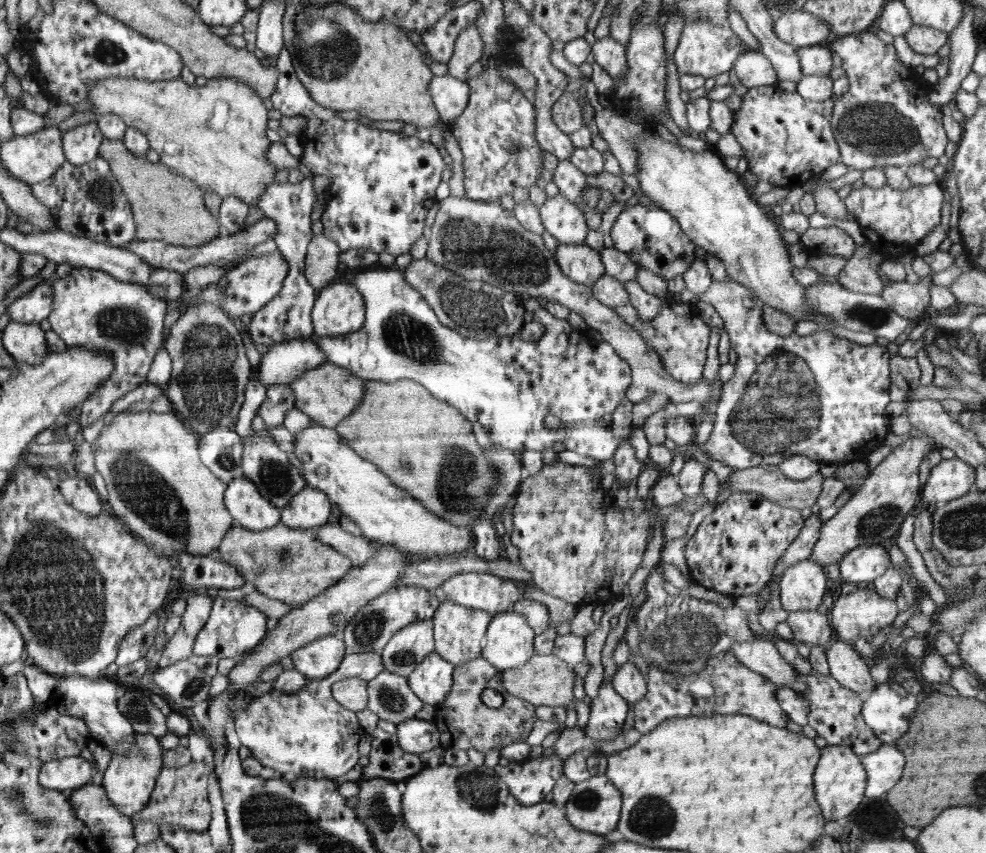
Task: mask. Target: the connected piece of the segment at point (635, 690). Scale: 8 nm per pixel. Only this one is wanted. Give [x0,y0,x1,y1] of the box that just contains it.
[611,662,647,703]

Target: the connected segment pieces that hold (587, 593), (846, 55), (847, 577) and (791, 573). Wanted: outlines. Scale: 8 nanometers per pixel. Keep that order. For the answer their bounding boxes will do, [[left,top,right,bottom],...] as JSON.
[[510,454,657,606],[828,30,949,171],[839,545,890,582],[779,559,830,612]]

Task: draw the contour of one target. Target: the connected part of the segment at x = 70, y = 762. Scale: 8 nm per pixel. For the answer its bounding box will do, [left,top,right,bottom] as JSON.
[41,756,98,791]

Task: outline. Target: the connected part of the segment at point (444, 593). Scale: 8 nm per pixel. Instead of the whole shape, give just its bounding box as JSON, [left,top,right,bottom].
[433,573,522,615]

